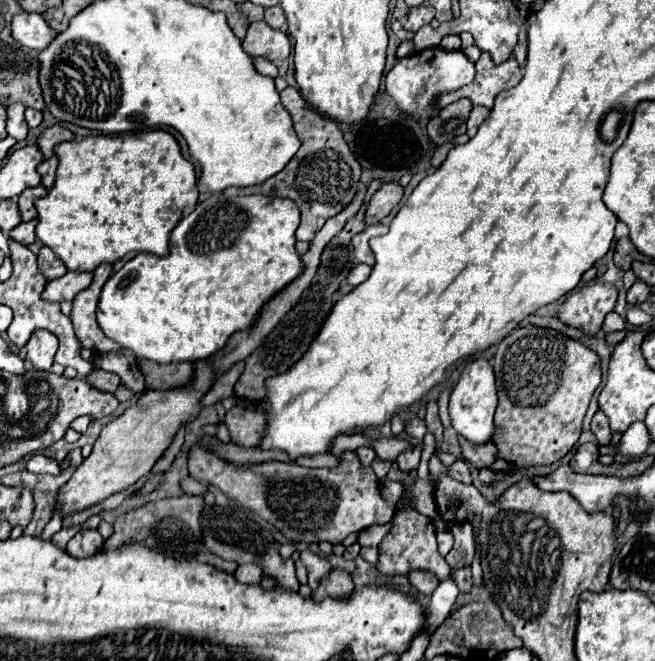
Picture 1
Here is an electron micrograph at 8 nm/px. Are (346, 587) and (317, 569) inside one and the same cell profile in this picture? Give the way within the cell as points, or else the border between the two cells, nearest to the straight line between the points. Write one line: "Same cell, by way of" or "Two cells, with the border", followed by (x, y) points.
Two cells, with the border (313, 592), (318, 588), (318, 585), (320, 584), (320, 581), (324, 578), (324, 575), (327, 575), (333, 568)

